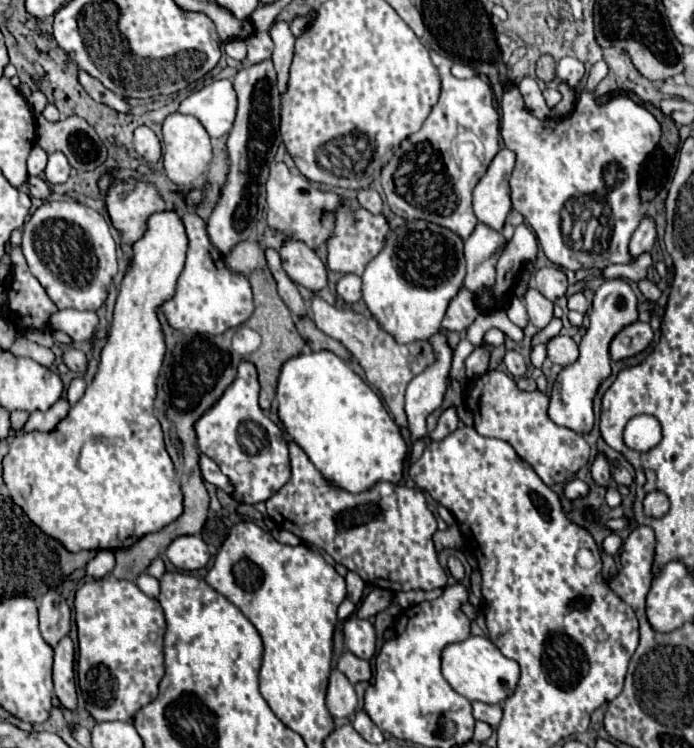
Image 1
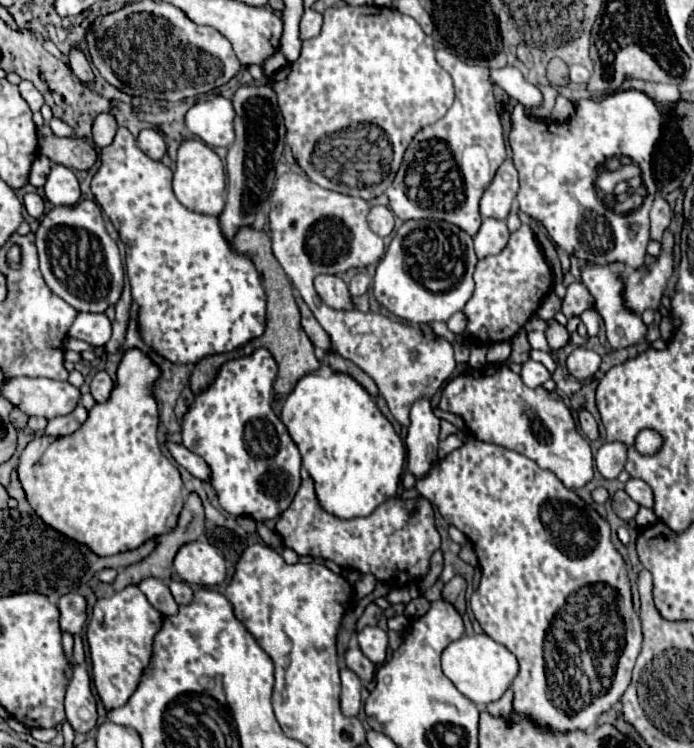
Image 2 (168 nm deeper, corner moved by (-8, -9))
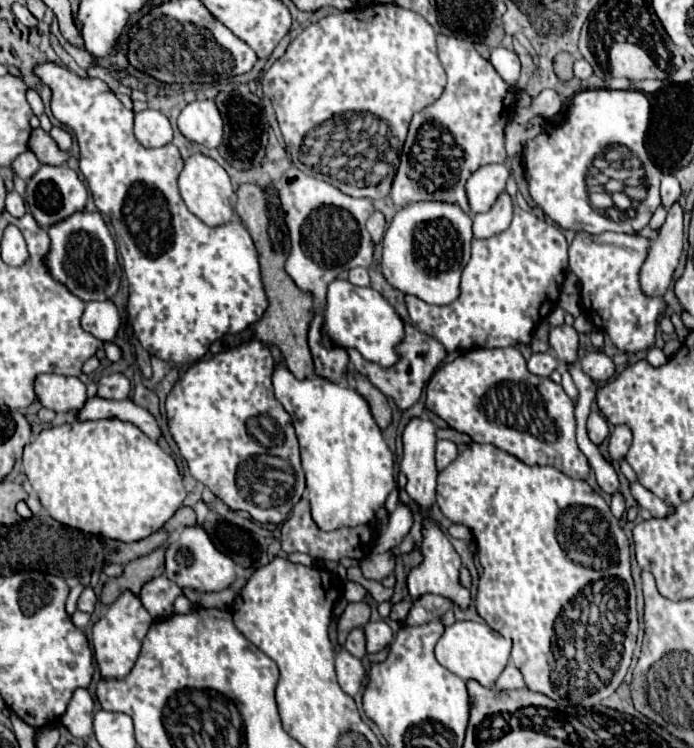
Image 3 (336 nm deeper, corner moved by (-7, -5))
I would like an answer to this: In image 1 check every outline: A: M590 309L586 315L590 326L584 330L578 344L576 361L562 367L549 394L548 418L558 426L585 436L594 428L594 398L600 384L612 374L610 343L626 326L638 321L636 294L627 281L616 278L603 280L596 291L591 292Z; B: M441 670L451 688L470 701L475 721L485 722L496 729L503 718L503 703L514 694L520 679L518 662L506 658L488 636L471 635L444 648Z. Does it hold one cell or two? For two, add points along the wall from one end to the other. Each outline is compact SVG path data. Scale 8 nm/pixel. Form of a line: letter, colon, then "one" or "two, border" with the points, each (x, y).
A: one
B: two, border (471, 703), (476, 700), (502, 705)

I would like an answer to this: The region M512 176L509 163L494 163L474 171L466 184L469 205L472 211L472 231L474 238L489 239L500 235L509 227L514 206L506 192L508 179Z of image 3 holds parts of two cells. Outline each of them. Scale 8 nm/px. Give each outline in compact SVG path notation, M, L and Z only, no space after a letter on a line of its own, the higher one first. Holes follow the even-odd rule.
M494 163L474 171L466 184L472 214L489 211L497 198L506 192L508 179L512 176L509 163Z
M503 192L489 211L472 216L474 238L489 239L506 231L511 223L513 211L514 206L510 195Z

